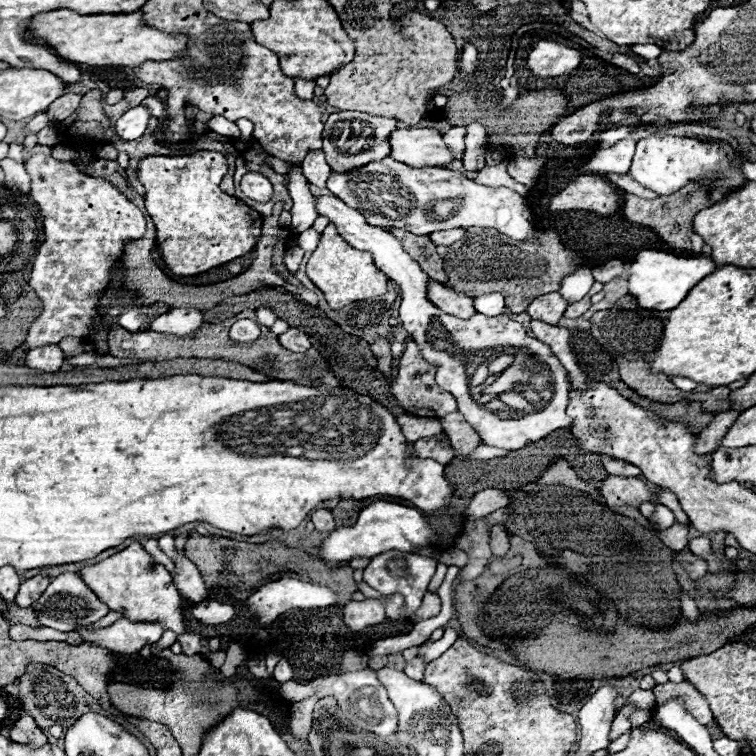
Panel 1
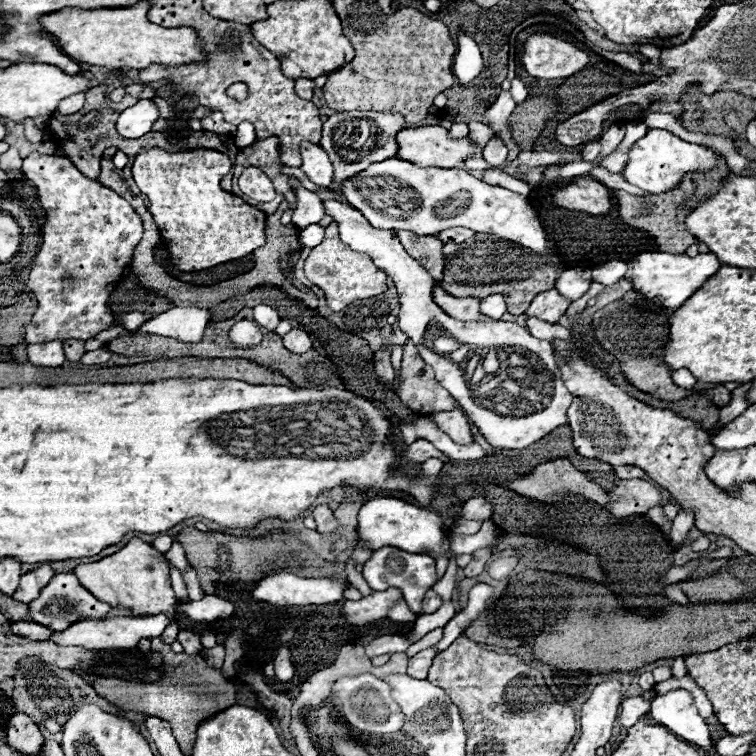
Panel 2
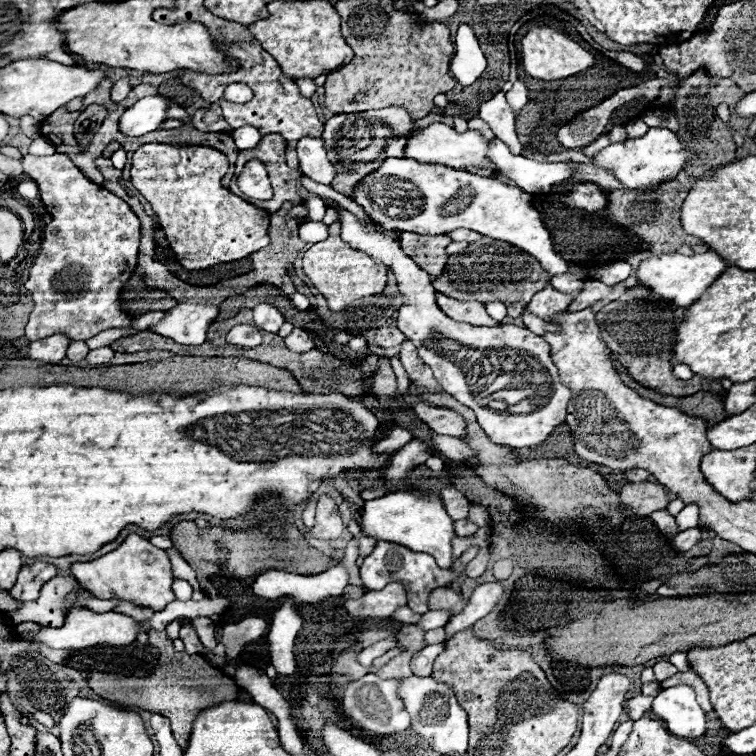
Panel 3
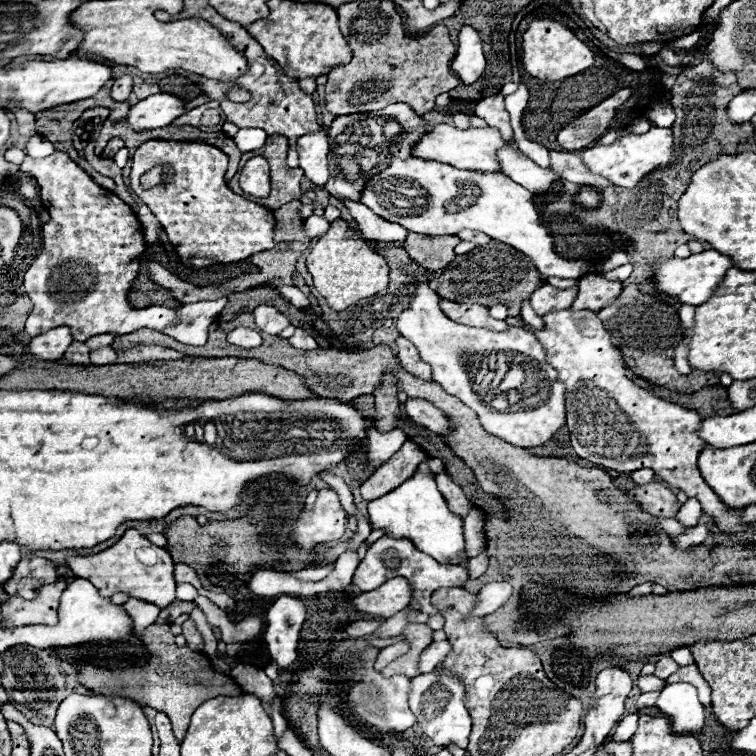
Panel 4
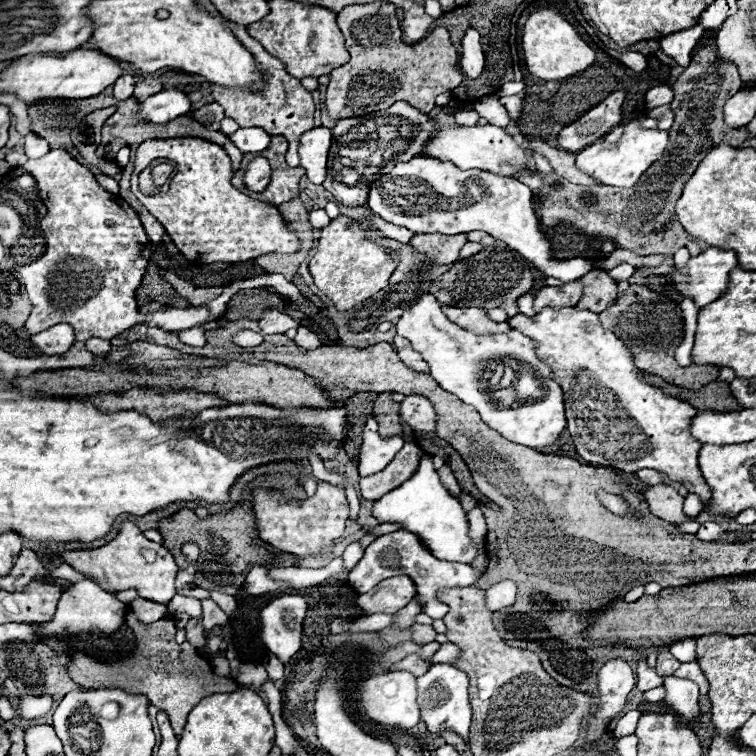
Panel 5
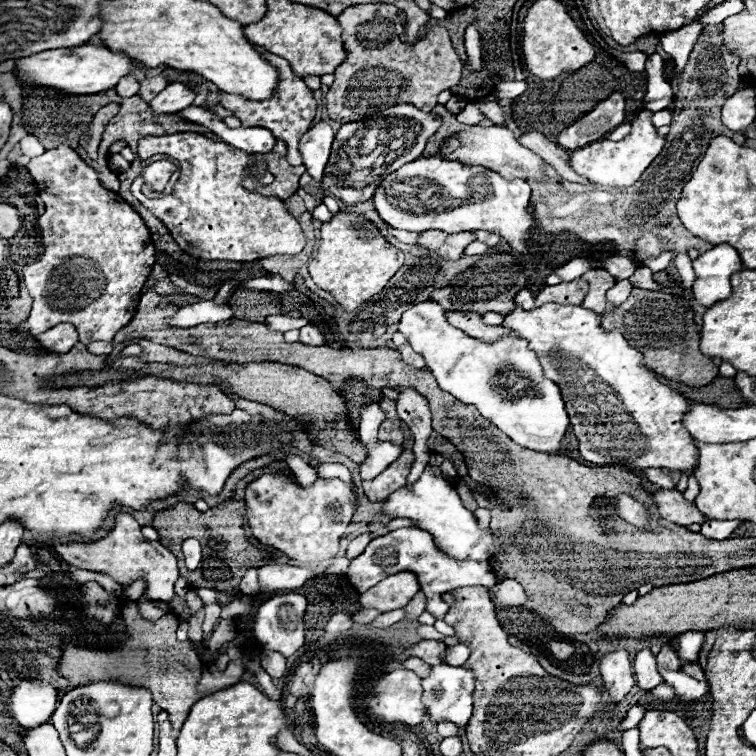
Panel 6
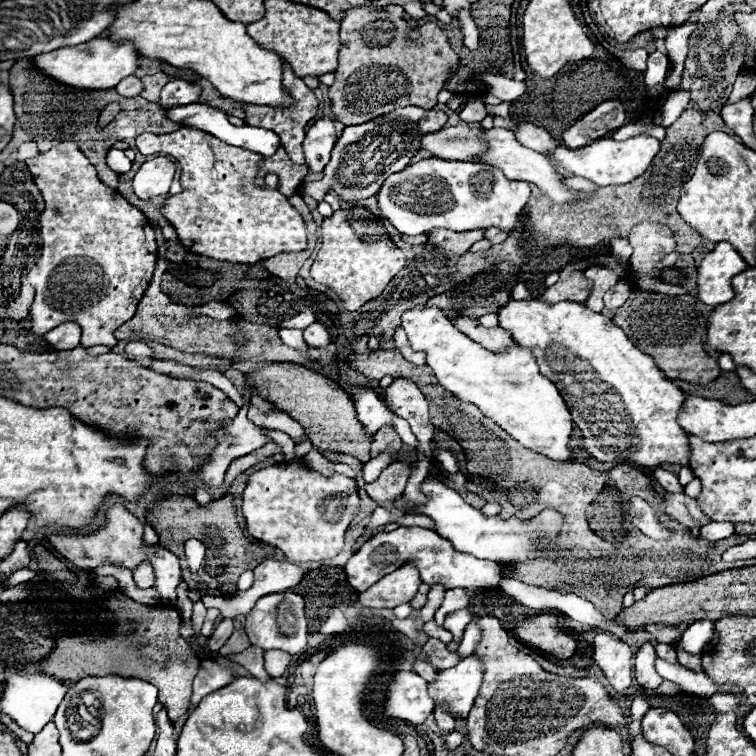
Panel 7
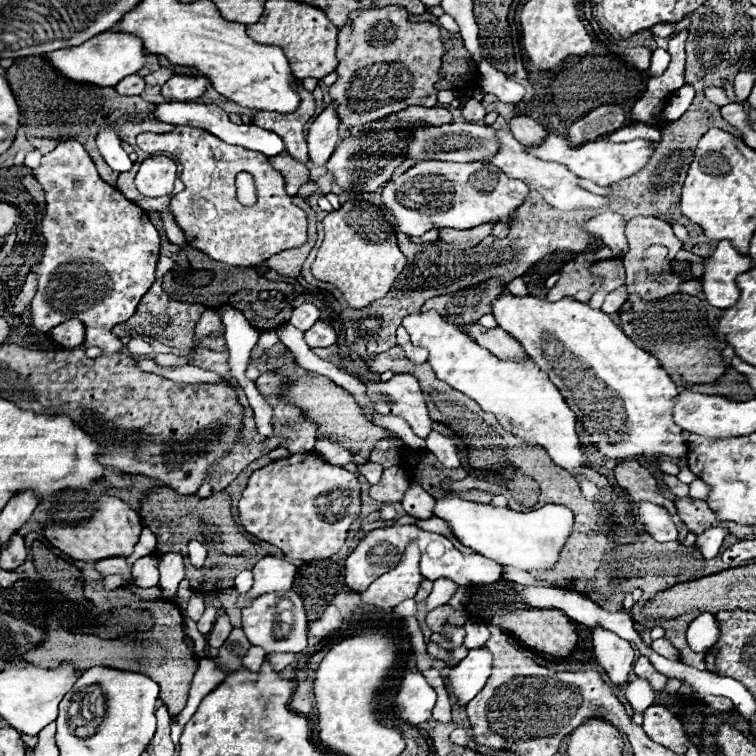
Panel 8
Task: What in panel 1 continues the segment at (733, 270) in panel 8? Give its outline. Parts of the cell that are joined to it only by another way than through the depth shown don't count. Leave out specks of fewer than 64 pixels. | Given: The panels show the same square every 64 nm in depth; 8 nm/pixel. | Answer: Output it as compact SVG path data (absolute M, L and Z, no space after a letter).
M642 250L636 260L630 266L628 272L628 294L632 294L640 308L646 310L672 310L676 308L684 296L690 292L694 284L698 284L704 276L712 274L716 270L716 264L712 258L698 256L698 258L682 258L668 252L656 252L656 250Z

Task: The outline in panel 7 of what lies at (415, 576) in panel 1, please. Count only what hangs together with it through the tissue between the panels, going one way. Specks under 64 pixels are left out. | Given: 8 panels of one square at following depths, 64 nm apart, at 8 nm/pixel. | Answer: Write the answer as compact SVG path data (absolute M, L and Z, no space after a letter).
M410 526L410 528L396 528L392 532L378 532L372 536L372 540L368 540L360 552L352 554L352 558L348 560L344 572L348 576L350 586L354 586L358 592L368 590L372 584L376 584L376 580L384 578L388 572L394 572L396 568L400 568L400 564L406 562L414 562L422 582L432 586L444 586L446 590L454 590L454 588L470 588L470 586L480 586L480 588L494 588L498 586L502 572L500 572L500 564L492 562L492 560L478 560L470 554L460 554L456 552L450 542L442 540L436 532L426 530L426 528L418 528L418 526Z

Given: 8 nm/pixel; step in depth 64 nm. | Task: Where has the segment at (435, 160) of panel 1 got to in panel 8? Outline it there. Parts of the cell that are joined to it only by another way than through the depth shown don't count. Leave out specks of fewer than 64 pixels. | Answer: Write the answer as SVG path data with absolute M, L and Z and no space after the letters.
M496 130L496 138L498 138L500 148L498 148L496 156L492 156L492 164L496 164L508 176L512 176L516 180L524 180L526 184L536 188L550 206L554 206L558 210L578 210L578 208L602 208L610 202L604 196L596 196L596 194L582 190L576 184L578 178L568 168L564 168L562 164L552 164L552 162L546 162L546 160L540 160L540 158L528 154L526 148L512 136L512 132Z

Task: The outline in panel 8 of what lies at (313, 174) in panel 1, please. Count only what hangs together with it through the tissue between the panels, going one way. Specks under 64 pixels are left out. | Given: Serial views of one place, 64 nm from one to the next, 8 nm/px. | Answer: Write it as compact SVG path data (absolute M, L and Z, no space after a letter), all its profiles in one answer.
M330 104L330 108L326 108L312 122L306 142L308 142L308 158L314 166L324 166L332 156L332 152L336 150L336 144L340 142L338 124L340 124L340 118L336 114L334 104Z

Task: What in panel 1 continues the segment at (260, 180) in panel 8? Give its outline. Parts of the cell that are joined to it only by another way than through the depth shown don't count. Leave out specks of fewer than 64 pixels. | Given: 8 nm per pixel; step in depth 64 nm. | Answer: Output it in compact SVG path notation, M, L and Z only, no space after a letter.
M210 150L192 156L150 156L140 162L138 178L146 188L146 212L156 226L158 250L174 276L208 272L244 256L258 242L262 216L218 188L226 172L226 158Z

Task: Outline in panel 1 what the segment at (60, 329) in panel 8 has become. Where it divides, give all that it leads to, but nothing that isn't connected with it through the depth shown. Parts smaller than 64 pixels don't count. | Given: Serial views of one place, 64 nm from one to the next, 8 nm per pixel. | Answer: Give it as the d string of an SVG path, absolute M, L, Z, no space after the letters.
M58 346L34 348L26 356L28 368L36 368L36 370L44 370L44 372L58 372L62 362L64 362L64 354Z

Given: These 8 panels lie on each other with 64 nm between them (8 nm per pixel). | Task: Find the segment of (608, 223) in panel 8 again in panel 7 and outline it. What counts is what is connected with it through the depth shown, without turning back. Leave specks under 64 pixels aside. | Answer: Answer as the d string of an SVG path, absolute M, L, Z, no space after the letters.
M613 238L609 242L610 253L616 258L629 258L633 248L625 238Z

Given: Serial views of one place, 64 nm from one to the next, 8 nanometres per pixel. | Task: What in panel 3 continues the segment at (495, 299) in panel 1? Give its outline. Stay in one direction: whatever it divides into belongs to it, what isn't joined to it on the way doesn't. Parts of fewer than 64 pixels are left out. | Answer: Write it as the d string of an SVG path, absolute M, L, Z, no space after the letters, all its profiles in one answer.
M500 300L486 302L486 304L484 304L484 308L486 308L486 312L488 312L496 322L500 322L500 320L506 316L506 306L504 306Z

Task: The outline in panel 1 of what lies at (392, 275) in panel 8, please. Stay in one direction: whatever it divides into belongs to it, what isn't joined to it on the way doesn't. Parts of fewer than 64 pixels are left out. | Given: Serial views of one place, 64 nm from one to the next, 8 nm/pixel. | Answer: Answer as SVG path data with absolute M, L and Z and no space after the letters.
M328 224L326 230L322 232L320 244L312 252L312 256L310 256L308 264L306 264L306 274L324 292L326 302L334 310L340 310L340 308L344 308L350 302L382 296L388 290L388 278L384 276L384 272L380 272L376 268L376 264L372 260L372 254L356 250L348 242L344 242L338 236L334 224Z

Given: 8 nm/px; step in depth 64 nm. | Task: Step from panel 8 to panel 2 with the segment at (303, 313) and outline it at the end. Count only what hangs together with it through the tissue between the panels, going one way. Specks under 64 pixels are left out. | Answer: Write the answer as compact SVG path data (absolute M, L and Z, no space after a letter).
M258 304L254 308L254 322L260 326L260 328L266 328L266 330L274 330L280 322L280 316L274 308L266 306L266 304Z

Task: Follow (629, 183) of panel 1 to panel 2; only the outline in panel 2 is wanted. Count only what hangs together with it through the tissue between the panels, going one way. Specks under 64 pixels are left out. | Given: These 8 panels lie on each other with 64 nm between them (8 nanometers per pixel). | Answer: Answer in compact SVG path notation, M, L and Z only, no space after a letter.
M594 168L590 172L590 176L594 176L596 180L600 180L604 186L608 186L612 190L626 190L626 192L630 192L634 196L650 196L648 192L644 192L644 190L640 190L640 188L624 182L624 176L622 174L612 174L612 172L604 170L604 168Z

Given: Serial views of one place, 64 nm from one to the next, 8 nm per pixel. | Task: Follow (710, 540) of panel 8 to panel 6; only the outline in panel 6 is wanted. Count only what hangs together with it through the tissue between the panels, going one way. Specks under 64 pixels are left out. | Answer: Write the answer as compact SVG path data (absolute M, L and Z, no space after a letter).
M708 520L702 524L700 534L704 534L704 538L708 540L720 540L720 538L728 538L732 534L732 530L736 526L740 526L744 520L732 520L732 522L718 522L718 520Z

